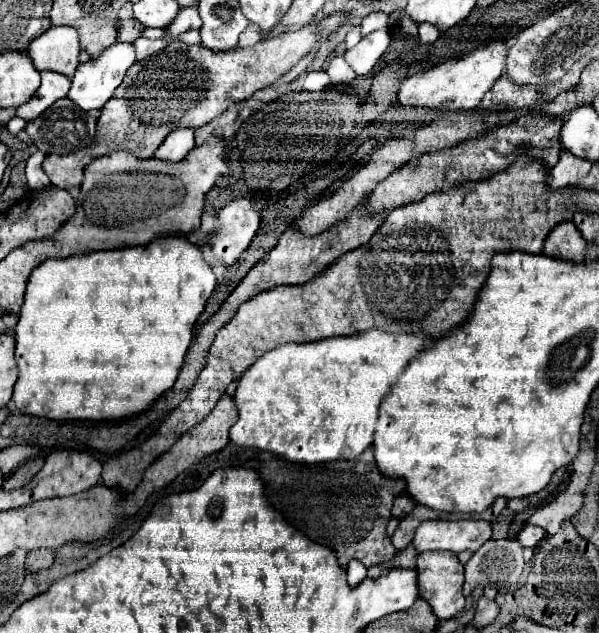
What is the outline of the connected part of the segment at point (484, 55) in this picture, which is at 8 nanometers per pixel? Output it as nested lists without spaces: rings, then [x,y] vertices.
[[[491,42],[465,54],[457,60],[447,60],[427,72],[419,72],[407,78],[397,94],[397,102],[401,106],[423,106],[429,110],[473,110],[479,106],[483,96],[493,88],[493,84],[501,78],[505,70],[505,44]]]

